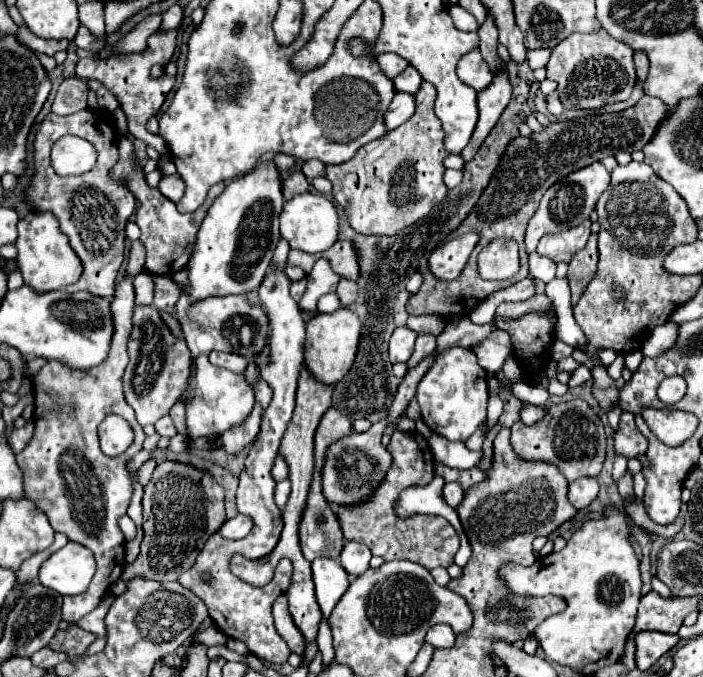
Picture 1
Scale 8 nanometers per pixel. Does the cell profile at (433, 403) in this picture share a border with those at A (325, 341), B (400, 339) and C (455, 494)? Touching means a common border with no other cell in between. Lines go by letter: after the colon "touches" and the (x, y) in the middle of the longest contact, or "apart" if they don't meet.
A: apart
B: apart
C: apart

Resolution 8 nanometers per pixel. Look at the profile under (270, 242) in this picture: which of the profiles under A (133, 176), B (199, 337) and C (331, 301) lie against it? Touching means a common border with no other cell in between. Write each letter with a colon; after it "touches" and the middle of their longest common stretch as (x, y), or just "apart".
A: touches (202, 222)
B: touches (211, 295)
C: apart

